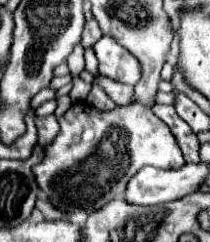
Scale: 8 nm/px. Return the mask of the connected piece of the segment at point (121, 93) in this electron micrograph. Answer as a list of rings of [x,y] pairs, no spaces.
[[[96,74],[92,84],[98,84],[118,106],[126,106],[126,104],[130,104],[132,98],[134,98],[134,88],[132,88],[132,86],[114,82],[114,80],[110,80],[110,78],[102,76],[102,74]]]

